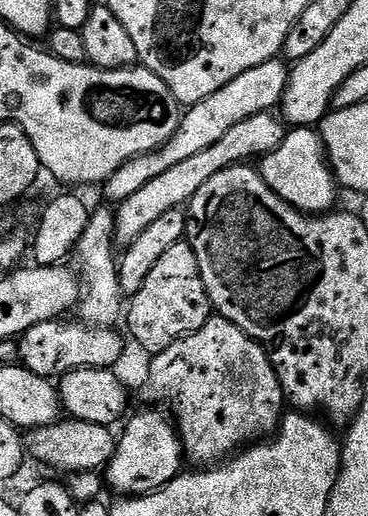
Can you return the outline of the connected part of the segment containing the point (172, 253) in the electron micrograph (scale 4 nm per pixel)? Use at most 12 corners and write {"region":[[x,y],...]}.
{"region":[[171,244],[128,299],[149,356],[211,317],[199,260]]}

